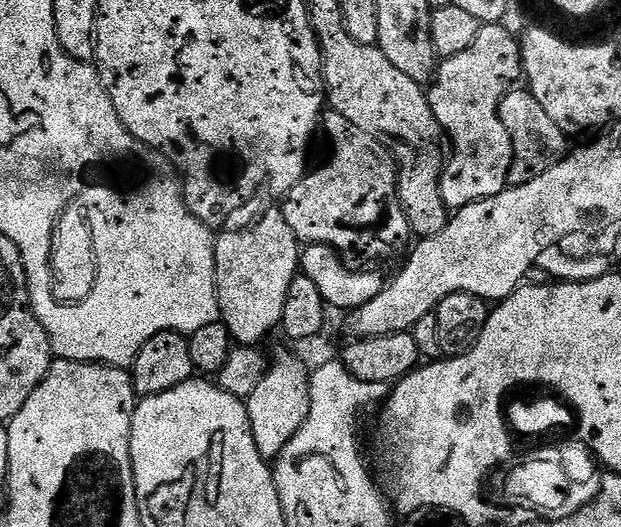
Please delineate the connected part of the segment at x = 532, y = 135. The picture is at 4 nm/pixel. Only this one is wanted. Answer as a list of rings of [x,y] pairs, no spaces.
[[[513,87],[502,100],[500,100],[500,118],[506,131],[512,137],[512,167],[510,177],[513,182],[523,183],[540,177],[550,166],[556,164],[565,156],[564,133],[565,130],[556,124],[546,111],[542,111],[542,103],[534,99],[527,88]]]

